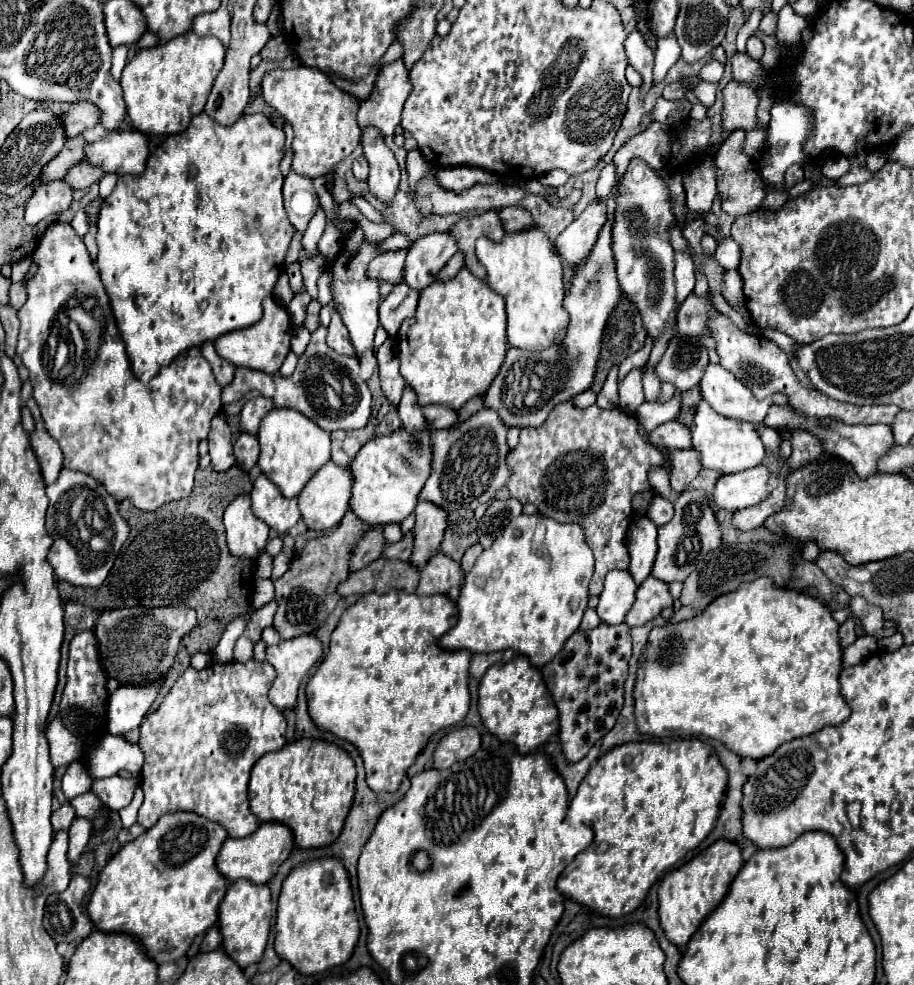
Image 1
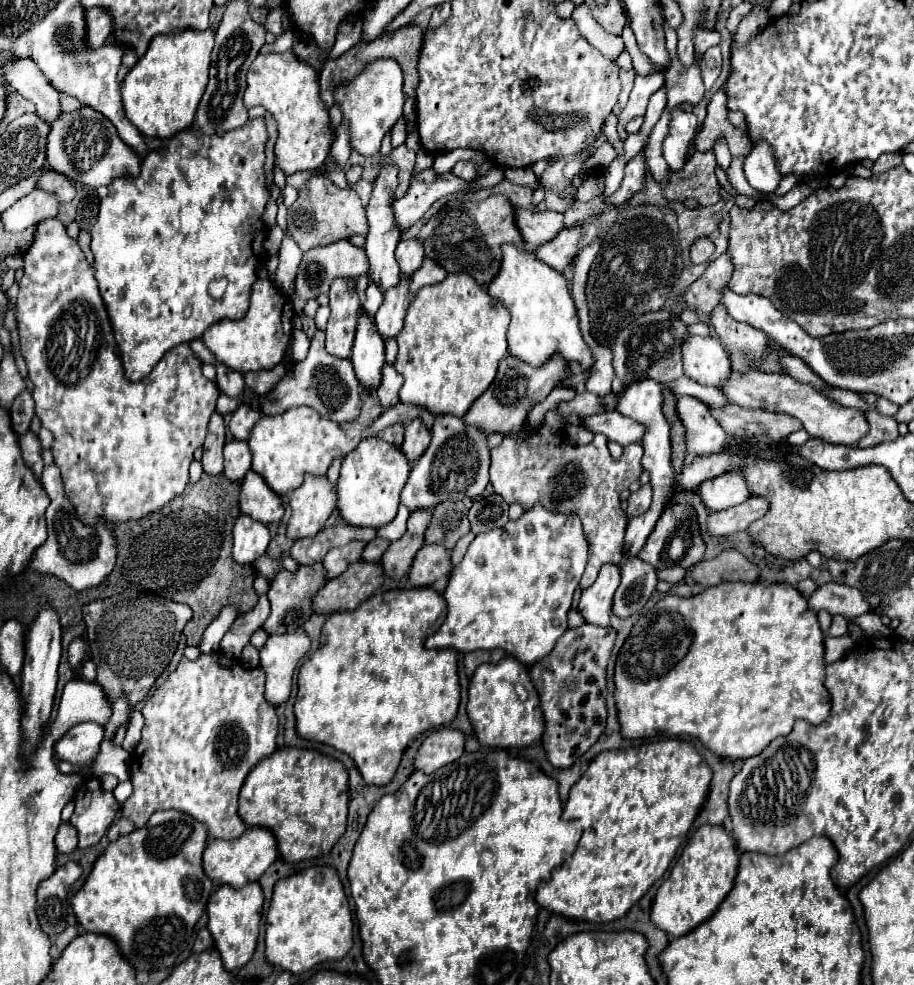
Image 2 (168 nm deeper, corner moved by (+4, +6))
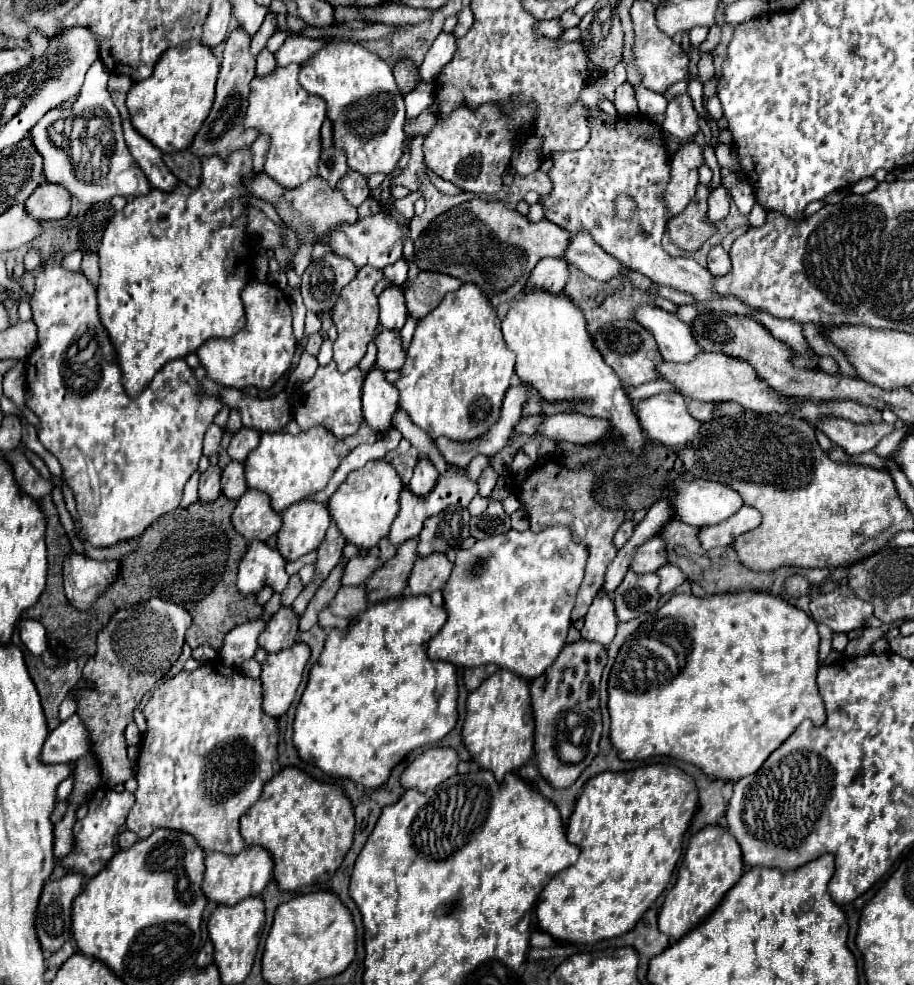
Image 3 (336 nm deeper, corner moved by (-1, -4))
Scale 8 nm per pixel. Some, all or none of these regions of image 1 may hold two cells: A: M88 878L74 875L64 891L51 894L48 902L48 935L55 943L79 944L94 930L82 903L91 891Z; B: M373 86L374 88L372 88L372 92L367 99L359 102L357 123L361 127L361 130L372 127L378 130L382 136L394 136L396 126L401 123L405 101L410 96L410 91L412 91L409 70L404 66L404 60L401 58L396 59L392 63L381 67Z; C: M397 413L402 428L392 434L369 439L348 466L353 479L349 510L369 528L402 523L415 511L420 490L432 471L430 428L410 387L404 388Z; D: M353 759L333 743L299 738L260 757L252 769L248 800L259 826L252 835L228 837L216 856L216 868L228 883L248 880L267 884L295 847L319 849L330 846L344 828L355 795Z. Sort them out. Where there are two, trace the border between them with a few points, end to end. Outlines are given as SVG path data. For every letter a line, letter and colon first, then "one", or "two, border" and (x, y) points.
A: one
B: one
C: two, border (427, 427), (416, 431), (402, 428)
D: two, border (259, 823), (269, 821), (282, 822), (289, 828), (296, 846)

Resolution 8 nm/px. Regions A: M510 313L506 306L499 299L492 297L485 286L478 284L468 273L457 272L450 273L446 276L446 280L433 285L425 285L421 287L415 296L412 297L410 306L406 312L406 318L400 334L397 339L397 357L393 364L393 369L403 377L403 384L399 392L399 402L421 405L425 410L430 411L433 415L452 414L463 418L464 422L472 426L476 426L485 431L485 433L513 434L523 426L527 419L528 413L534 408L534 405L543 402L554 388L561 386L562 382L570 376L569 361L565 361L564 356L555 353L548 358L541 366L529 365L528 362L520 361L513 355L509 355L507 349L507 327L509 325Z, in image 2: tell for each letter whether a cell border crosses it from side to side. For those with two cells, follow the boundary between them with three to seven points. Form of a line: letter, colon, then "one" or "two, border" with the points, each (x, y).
A: two, border (508, 355), (498, 362), (492, 382), (471, 403), (463, 417)

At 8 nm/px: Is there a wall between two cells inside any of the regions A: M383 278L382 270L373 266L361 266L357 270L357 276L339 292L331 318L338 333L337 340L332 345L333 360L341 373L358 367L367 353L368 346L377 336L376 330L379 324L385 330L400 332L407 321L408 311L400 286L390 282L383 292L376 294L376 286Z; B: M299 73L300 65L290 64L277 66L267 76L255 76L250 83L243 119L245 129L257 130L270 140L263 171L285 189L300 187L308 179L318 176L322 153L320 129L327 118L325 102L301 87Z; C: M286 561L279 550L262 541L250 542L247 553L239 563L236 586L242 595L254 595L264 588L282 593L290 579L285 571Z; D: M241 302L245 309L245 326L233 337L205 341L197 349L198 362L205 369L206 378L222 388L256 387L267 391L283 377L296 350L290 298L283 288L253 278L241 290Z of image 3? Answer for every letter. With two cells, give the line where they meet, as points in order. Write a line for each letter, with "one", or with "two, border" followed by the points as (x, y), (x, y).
A: two, border (378, 294), (379, 309), (380, 323)
B: one
C: one
D: one

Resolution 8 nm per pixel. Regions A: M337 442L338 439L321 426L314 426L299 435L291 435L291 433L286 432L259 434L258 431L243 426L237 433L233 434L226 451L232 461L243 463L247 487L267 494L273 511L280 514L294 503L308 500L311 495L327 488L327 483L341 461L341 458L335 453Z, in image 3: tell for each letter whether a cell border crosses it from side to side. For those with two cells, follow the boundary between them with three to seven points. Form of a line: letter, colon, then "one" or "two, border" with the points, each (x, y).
A: two, border (260, 434), (258, 442), (243, 462)

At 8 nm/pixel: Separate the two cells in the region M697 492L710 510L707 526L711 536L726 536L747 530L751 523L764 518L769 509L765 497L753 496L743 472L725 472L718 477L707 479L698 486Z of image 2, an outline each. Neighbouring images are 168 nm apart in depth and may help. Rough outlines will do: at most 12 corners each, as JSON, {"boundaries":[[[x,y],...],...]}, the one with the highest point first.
{"boundaries":[[[743,472],[707,479],[697,492],[710,512],[753,496]],[[752,496],[731,509],[710,512],[711,536],[747,530],[764,518],[768,500]]]}

